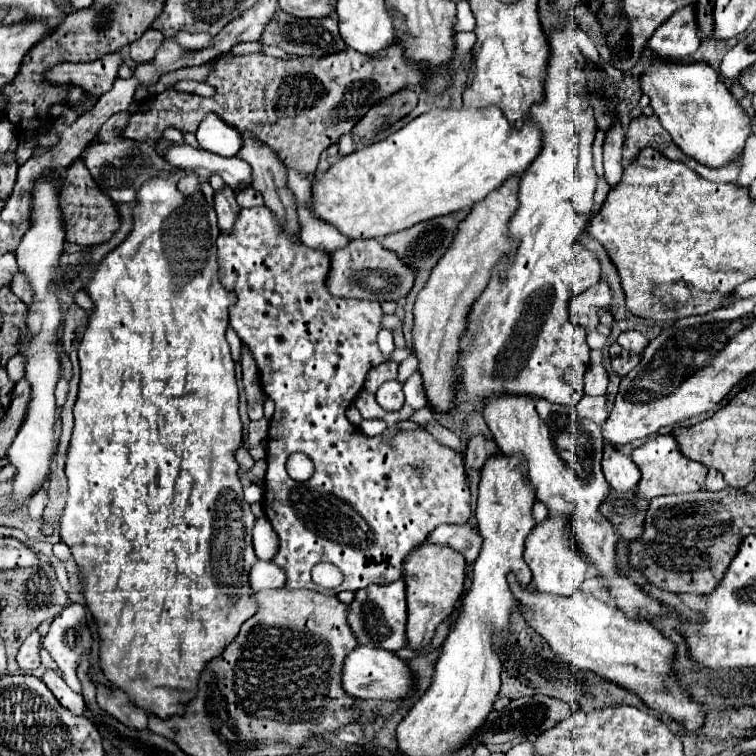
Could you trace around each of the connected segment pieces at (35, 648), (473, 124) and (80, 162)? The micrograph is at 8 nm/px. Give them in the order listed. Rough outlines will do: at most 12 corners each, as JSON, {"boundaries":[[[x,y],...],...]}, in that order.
{"boundaries":[[[32,631],[16,661],[22,671],[40,667],[40,635]],[[498,107],[430,109],[312,177],[350,241],[470,209],[540,153]],[[78,157],[62,181],[66,241],[106,243],[120,227],[110,197]]]}

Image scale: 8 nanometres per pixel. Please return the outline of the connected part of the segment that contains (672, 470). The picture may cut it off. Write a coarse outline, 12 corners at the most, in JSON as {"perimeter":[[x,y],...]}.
{"perimeter":[[658,435],[632,451],[636,495],[704,489],[708,469]]}

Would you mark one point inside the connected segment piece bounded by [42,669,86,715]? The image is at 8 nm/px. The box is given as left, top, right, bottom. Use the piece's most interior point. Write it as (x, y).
(68, 699)

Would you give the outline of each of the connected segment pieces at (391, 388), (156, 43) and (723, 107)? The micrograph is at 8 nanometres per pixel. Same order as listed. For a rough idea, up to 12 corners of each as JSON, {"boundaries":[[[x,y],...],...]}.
{"boundaries":[[[386,381],[376,391],[384,411],[398,411],[404,405],[402,385]],[[148,29],[130,45],[136,63],[152,61],[164,41],[160,31]],[[660,61],[640,85],[684,155],[742,155],[752,119],[708,63]]]}

